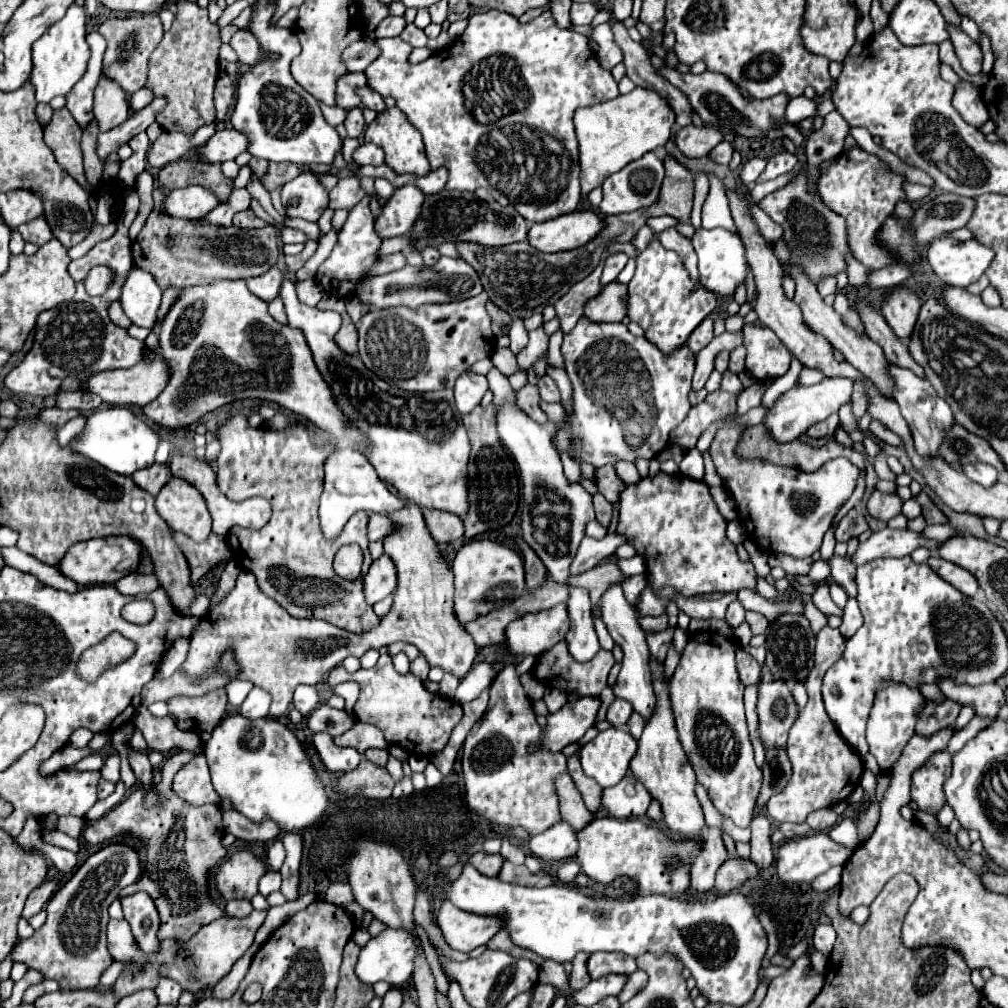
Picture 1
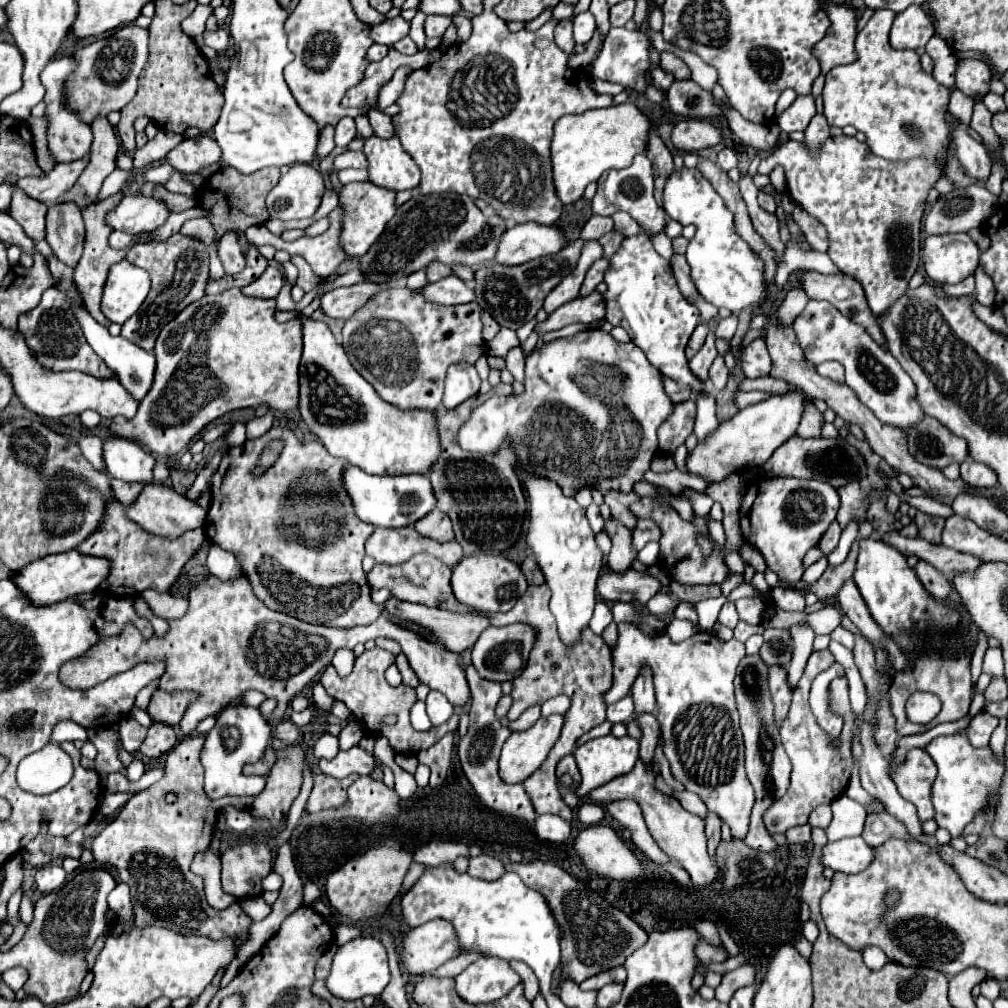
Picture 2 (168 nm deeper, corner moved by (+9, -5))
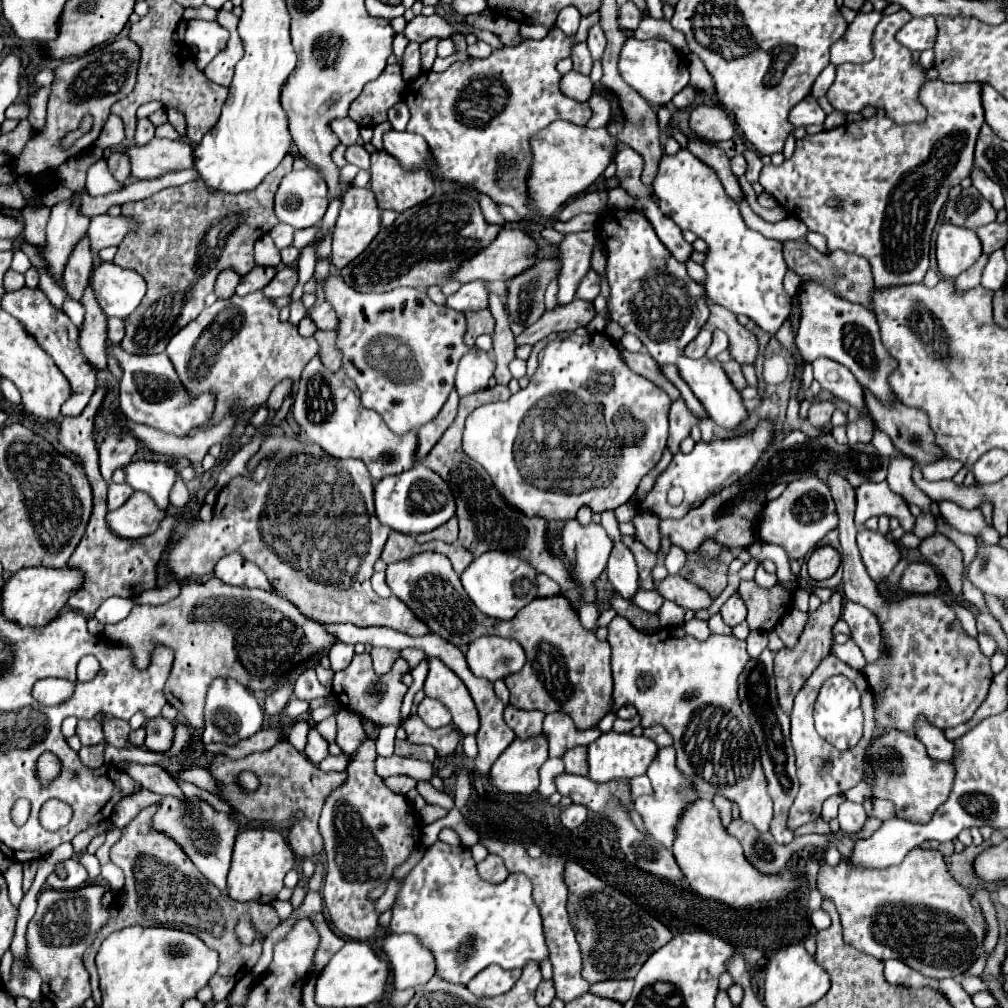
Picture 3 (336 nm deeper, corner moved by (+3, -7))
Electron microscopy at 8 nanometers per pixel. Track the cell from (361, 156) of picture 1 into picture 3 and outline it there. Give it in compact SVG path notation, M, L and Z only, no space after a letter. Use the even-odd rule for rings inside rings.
M354 144L354 146L348 146L346 150L346 160L348 164L356 164L358 168L362 170L370 170L370 154L364 146L360 144Z

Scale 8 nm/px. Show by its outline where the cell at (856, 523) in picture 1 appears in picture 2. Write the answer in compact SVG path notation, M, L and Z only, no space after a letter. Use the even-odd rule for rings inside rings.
M832 522L832 524L830 524L830 528L824 532L824 536L820 538L820 544L818 544L818 548L822 550L822 554L824 554L824 556L828 556L828 554L838 546L840 532L842 532L842 528L840 528L840 524L838 524L838 522Z

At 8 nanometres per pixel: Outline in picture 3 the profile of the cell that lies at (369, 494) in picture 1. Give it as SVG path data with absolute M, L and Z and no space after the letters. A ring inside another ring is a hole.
M416 464L408 472L386 476L384 480L376 482L374 504L376 504L376 518L380 520L380 524L412 536L438 528L440 524L448 522L456 512L454 496L448 484L436 472L432 472L422 464Z

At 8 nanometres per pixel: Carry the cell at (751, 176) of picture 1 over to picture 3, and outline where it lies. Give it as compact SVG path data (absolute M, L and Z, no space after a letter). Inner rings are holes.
M928 80L924 84L924 88L920 90L920 102L928 108L928 118L926 118L926 122L922 126L920 124L908 124L908 126L892 124L892 120L888 120L884 116L884 112L878 110L876 116L872 116L870 120L860 120L856 124L848 122L848 124L842 124L842 126L838 126L834 130L824 130L820 134L814 134L814 136L804 136L802 140L796 142L796 150L794 150L792 158L784 160L780 166L768 164L768 166L762 168L762 174L760 174L760 184L764 186L764 190L768 194L772 194L788 214L802 220L808 226L810 232L818 232L818 234L822 234L826 238L828 254L836 252L836 250L844 250L848 254L864 256L872 264L872 274L874 274L876 288L892 288L892 286L922 282L922 278L924 278L924 274L926 274L926 270L930 266L928 256L930 256L930 236L932 236L934 224L938 220L938 214L940 214L944 202L948 200L948 190L952 186L958 186L968 176L968 172L972 170L976 136L978 136L980 126L984 124L984 110L982 110L982 104L980 104L980 84L978 82L948 84L948 82L942 82L942 80ZM828 200L838 200L840 204L838 206L828 206Z

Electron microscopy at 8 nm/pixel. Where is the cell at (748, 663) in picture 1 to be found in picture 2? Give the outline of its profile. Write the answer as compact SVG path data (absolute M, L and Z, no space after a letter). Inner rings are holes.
M744 656L738 664L738 672L734 678L734 688L736 688L736 704L740 712L740 728L744 734L744 744L746 744L746 774L754 786L756 792L756 806L752 810L752 820L750 820L750 832L744 838L748 846L754 846L756 850L764 852L774 852L778 844L774 838L768 834L762 822L762 814L786 794L790 786L790 758L784 752L784 746L780 742L778 726L774 722L774 704L770 698L768 690L768 666L762 664L762 658L756 656Z

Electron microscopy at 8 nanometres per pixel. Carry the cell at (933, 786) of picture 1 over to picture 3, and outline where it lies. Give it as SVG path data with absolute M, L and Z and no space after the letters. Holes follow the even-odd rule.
M888 732L876 738L870 748L872 766L876 774L876 798L888 798L898 808L898 818L910 822L928 822L932 820L934 812L948 800L952 792L952 782L956 776L954 764L950 762L936 762L926 754L924 744L916 736L908 736L904 732Z

